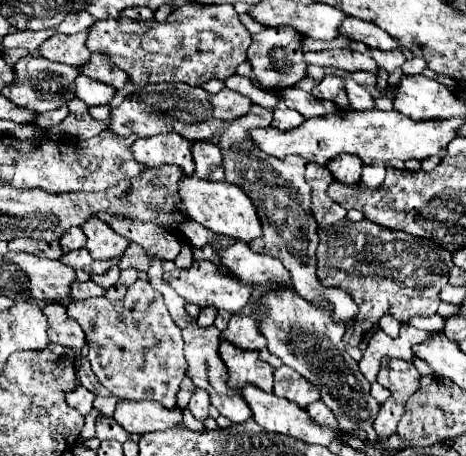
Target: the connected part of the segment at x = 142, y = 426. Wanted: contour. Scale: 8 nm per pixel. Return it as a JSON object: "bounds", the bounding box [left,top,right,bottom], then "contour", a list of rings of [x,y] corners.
{"bounds":[114,401,182,433],"contour":[[[120,401],[114,411],[114,419],[128,431],[128,433],[150,433],[150,431],[162,431],[168,427],[176,427],[182,423],[182,411],[166,411],[166,407],[160,407],[160,403],[132,403],[132,401]]]}

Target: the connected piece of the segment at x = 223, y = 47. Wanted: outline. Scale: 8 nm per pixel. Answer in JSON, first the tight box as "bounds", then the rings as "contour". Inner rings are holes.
{"bounds":[86,3,250,87],"contour":[[[186,3],[174,9],[164,23],[138,19],[96,21],[88,33],[86,47],[108,55],[140,87],[148,83],[188,83],[202,85],[210,79],[228,79],[246,61],[250,33],[240,23],[232,5]]]}

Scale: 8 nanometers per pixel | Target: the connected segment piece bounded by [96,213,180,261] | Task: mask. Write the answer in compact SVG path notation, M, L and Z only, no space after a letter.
M98 213L96 217L106 221L116 233L128 237L134 243L140 243L148 255L160 255L164 261L174 261L180 253L180 237L164 227L150 227L150 223L116 217L110 213Z

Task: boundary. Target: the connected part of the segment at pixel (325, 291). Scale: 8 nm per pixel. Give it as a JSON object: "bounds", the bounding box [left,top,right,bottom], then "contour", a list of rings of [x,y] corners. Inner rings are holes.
{"bounds":[216,105,358,323],"contour":[[[252,105],[244,117],[228,123],[228,127],[220,133],[216,141],[216,145],[222,151],[224,179],[228,183],[242,187],[242,191],[254,203],[262,223],[262,237],[250,241],[248,245],[252,247],[252,251],[264,251],[266,255],[274,255],[276,259],[280,259],[292,277],[292,287],[302,299],[316,301],[318,305],[330,301],[334,305],[332,319],[350,323],[350,319],[354,319],[358,311],[358,305],[352,301],[350,295],[346,295],[346,291],[336,287],[324,287],[316,277],[318,225],[310,211],[310,185],[304,179],[306,159],[300,155],[288,155],[284,159],[270,157],[260,149],[256,149],[256,145],[248,137],[248,129],[268,127],[270,123],[272,123],[272,111],[260,105]]]}

